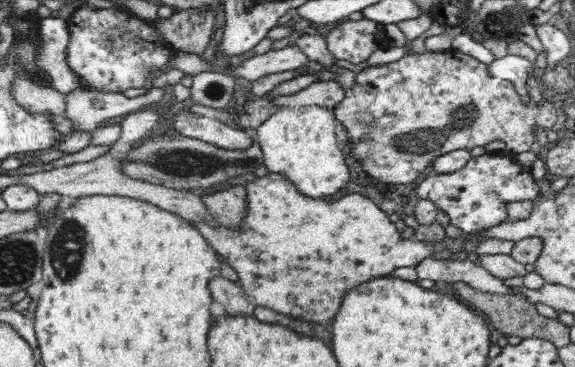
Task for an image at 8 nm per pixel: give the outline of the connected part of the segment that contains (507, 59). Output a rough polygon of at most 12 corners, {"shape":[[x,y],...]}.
{"shape":[[506,55],[487,65],[491,76],[511,81],[521,103],[531,103],[524,57]]}

